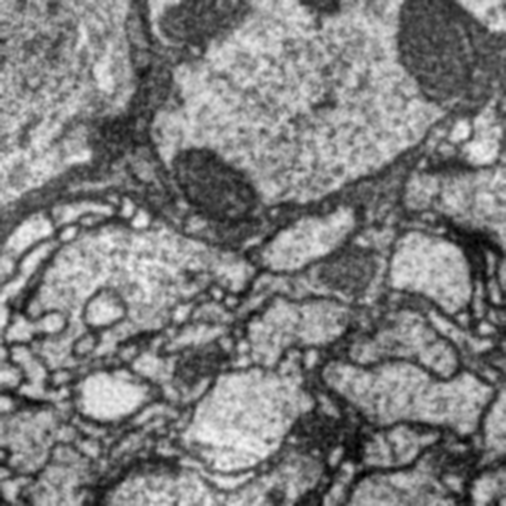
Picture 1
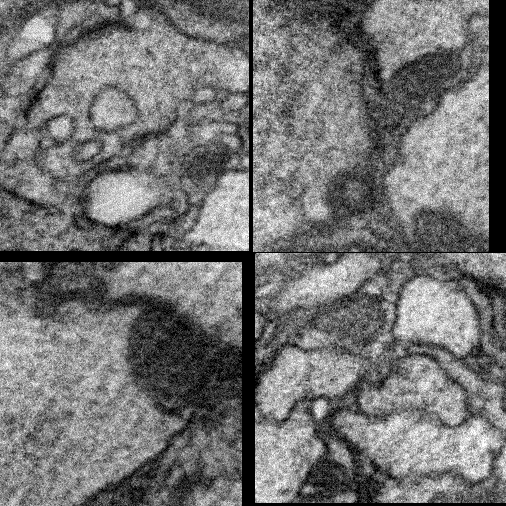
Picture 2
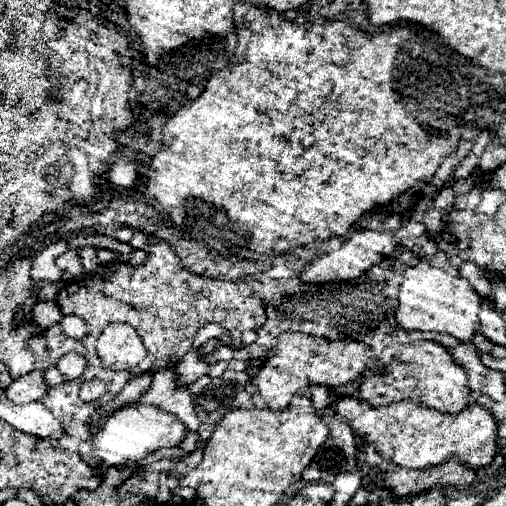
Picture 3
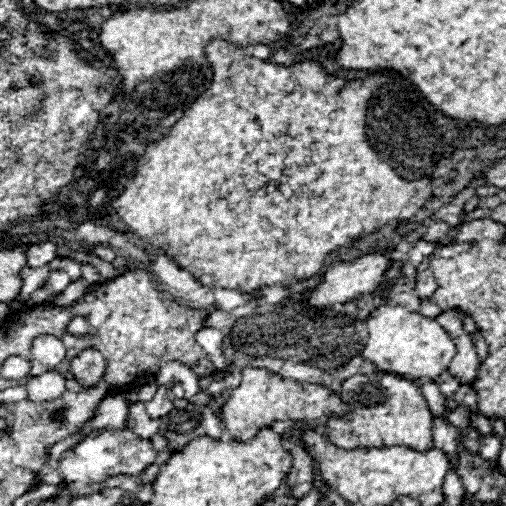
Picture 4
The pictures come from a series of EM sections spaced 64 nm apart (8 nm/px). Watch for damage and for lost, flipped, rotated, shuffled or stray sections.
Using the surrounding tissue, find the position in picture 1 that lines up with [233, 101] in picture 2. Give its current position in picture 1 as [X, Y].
[229, 302]

